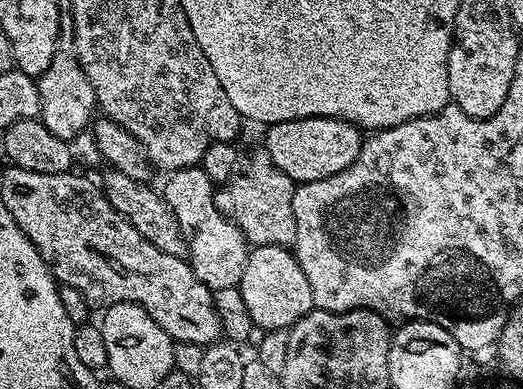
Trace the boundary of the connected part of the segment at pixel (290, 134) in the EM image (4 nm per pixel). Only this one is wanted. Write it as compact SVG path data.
M306 117L273 123L262 140L262 146L270 155L270 161L286 173L293 183L309 183L334 173L342 173L358 157L362 142L361 128L334 117Z

